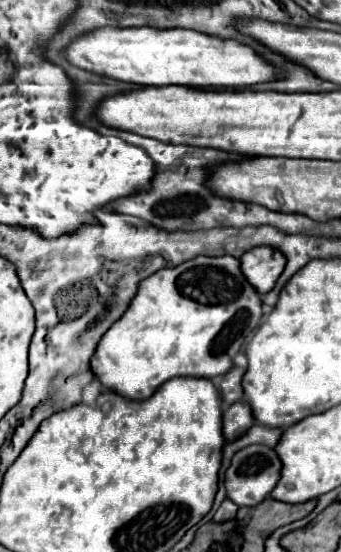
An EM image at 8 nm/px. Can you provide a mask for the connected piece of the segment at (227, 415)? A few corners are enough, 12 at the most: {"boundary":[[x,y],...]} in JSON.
{"boundary":[[245,401],[223,411],[223,437],[231,443],[251,425]]}

